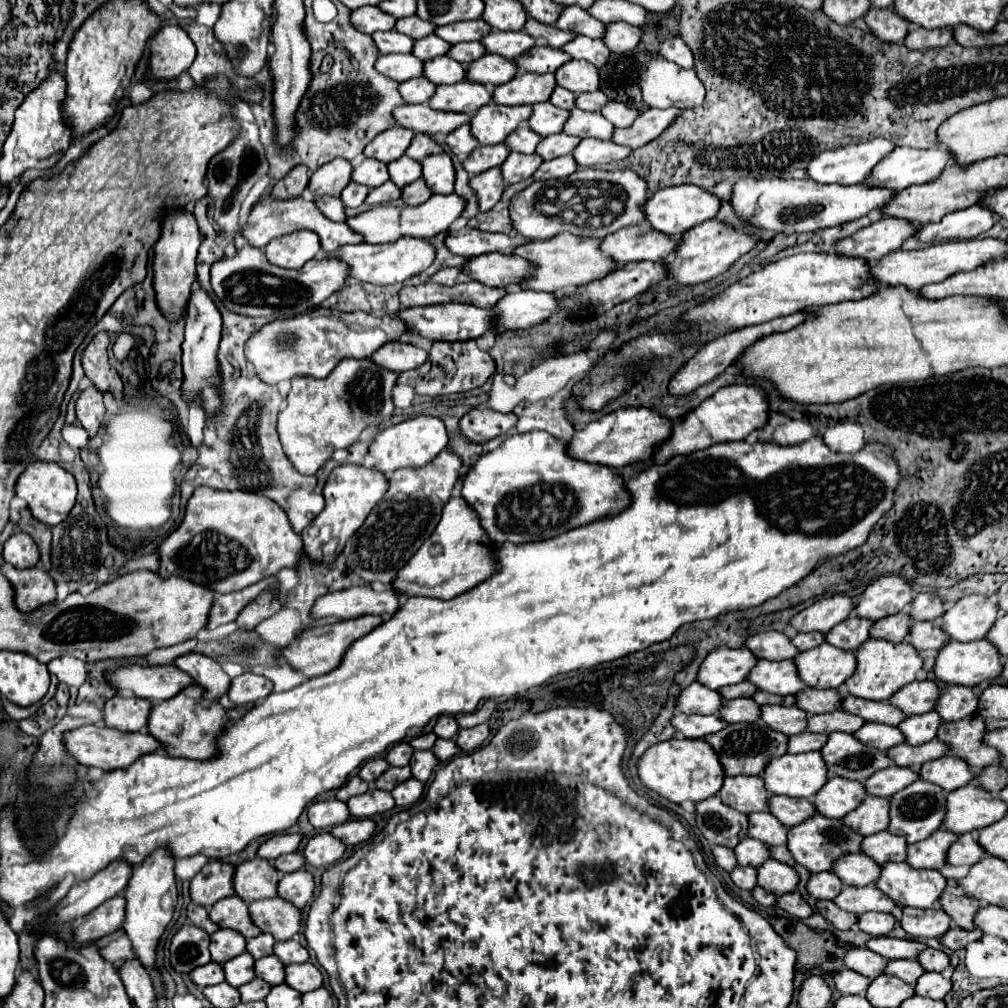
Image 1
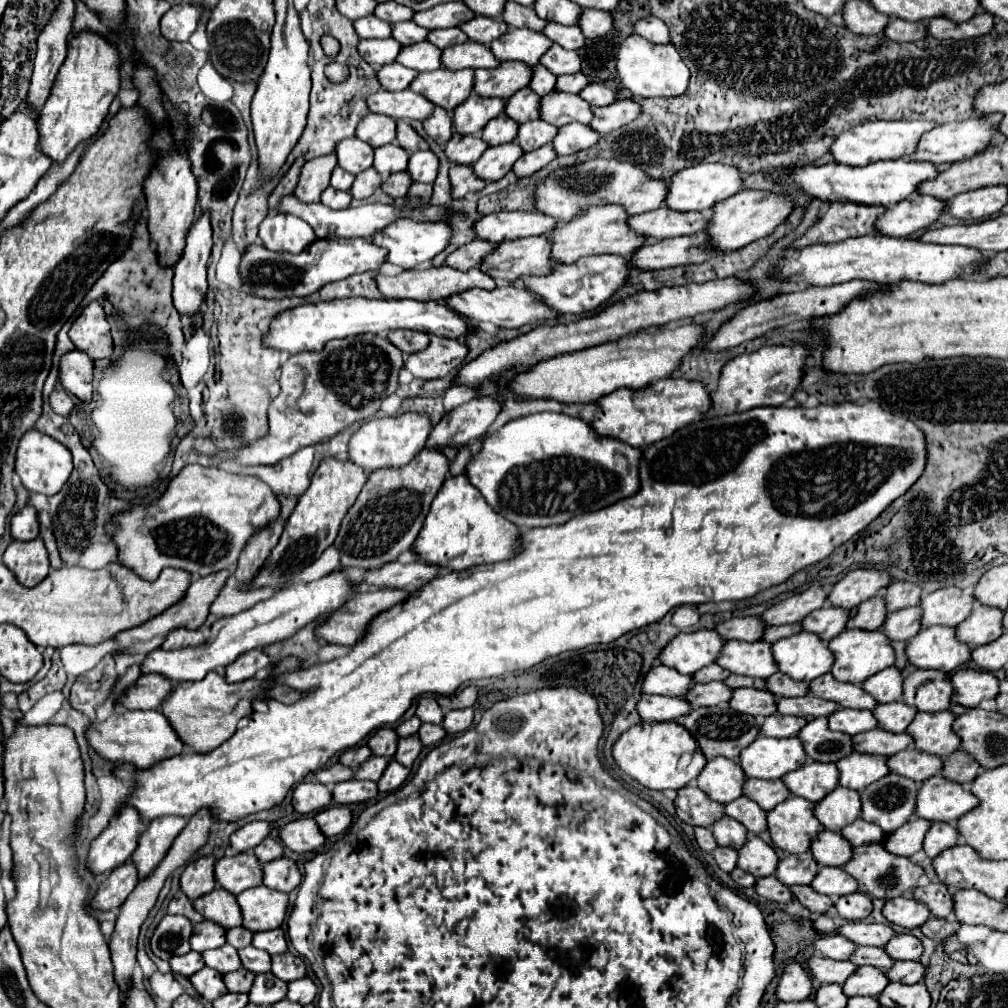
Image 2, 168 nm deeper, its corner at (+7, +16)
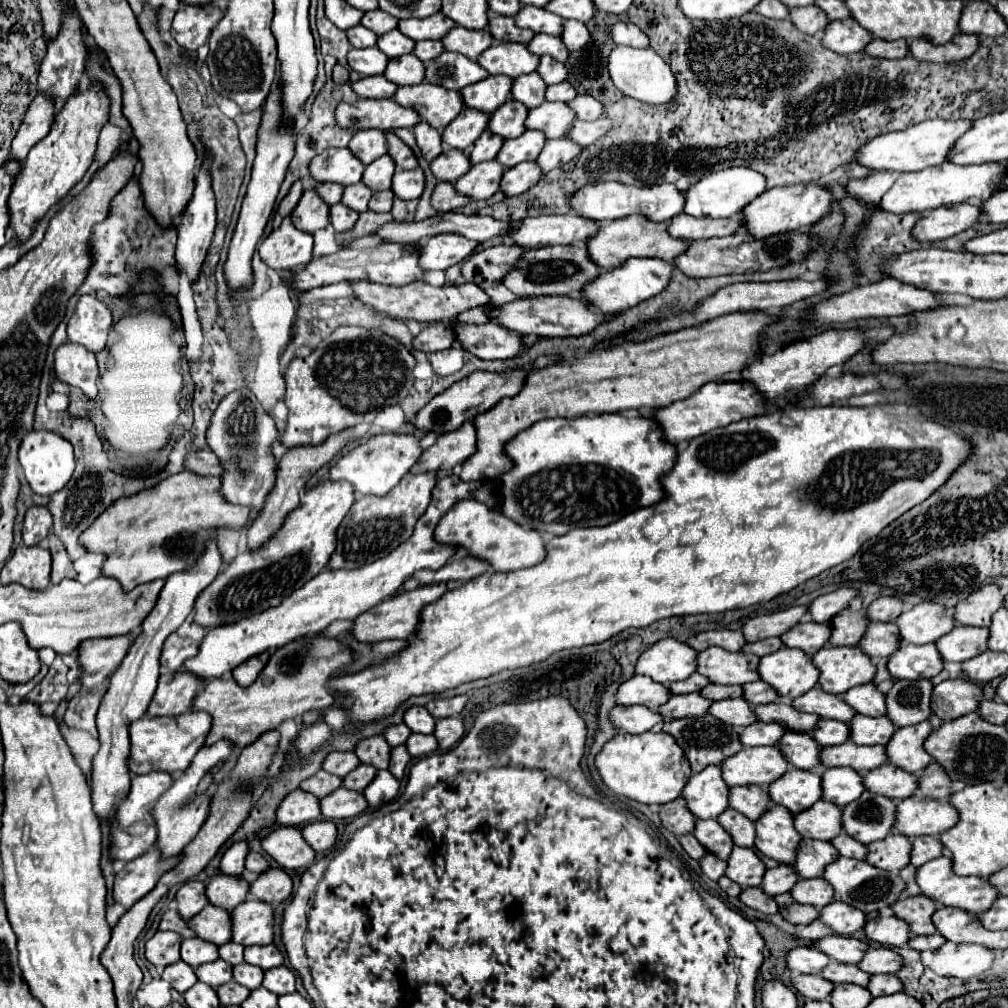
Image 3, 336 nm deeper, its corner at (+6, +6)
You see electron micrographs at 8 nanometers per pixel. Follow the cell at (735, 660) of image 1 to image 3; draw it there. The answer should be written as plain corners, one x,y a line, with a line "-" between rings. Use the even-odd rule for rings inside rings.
665,638
655,642
637,660
637,674
649,676
665,686
687,680
697,672
697,650
675,638

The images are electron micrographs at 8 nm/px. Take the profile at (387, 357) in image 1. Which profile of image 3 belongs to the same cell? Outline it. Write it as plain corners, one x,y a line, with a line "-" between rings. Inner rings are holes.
437,324
437,326
429,326
425,328
419,336
413,338
413,348
419,352
439,352
445,350
449,346
453,346
455,336
451,330
451,324

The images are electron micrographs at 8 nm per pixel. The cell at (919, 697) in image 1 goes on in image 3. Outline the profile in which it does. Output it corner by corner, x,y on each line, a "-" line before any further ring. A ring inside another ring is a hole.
873,682
855,686
853,690
843,694
843,700
849,702
849,706
853,706
859,714
865,714
865,716
883,716
887,710
885,694
879,692

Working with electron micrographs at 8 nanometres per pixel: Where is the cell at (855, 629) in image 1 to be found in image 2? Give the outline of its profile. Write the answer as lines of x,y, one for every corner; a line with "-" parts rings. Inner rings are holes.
826,604
824,608
812,612
812,616
804,618
800,624
802,630
820,636
820,640
824,642
830,642
846,628
846,622
848,622
848,610

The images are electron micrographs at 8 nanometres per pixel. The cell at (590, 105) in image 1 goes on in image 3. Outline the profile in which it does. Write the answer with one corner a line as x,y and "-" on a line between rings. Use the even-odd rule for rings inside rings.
569,82
553,84
547,88
547,100
553,100
553,102
571,102
575,96
577,96
577,90

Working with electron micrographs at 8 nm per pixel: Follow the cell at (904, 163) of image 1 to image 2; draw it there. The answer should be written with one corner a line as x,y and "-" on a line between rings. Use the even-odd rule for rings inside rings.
994,112
994,114
974,116
974,118
968,118
968,120
962,120
962,122
950,122
950,124
936,126
932,132
928,132
920,138
918,148
912,154
912,160
928,160
936,166
942,166
942,164
952,164
952,162
972,158
972,156
984,152
988,146
994,144
996,134
1000,132
998,130
1000,122
1002,122
1002,114

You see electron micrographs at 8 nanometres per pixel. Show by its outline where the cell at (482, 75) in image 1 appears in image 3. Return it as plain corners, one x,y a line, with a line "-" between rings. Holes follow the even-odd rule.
447,52
441,54
441,58
427,62
427,72
425,72
427,82
439,86
443,84
443,88
449,90
463,90
465,86
485,80
487,76
489,72
483,66
457,52

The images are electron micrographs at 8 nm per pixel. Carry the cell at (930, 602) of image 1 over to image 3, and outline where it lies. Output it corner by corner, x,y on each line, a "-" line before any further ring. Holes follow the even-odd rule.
881,596
877,598
869,608
867,608
867,618
869,620
881,620
881,622
893,622
895,618
901,616
905,610
905,604
901,598
895,596

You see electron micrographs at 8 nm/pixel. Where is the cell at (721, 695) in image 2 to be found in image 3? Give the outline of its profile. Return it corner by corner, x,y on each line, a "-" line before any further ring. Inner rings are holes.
699,692
685,696
671,696
667,704
659,708
665,718
687,718
687,716
703,716
711,708
711,700
703,698

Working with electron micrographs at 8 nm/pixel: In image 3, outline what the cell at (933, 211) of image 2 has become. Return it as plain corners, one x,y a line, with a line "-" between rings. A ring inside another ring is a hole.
953,204
939,206
925,214
921,222
917,222
911,230
911,238
917,242
935,242
973,226
979,220
979,208
969,204

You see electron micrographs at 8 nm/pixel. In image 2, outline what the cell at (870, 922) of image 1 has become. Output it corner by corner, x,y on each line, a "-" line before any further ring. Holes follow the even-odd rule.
858,892
846,894
834,902
834,908
844,920
858,922
858,920
864,920
872,912
872,898
858,894

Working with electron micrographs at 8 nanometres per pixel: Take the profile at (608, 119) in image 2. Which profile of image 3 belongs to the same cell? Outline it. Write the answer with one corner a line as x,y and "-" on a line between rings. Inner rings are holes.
607,116
593,120
593,122
577,120
577,122
573,122
573,130
569,132
569,138
581,146
591,146
601,136
605,136
609,130
611,130
611,120

